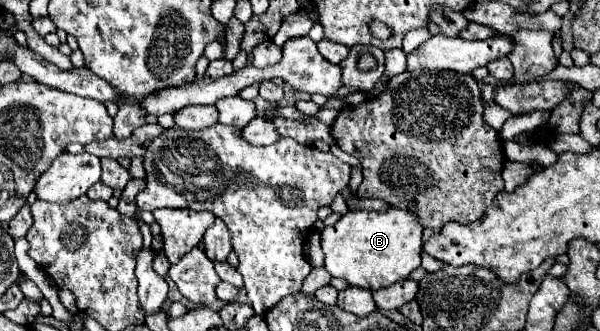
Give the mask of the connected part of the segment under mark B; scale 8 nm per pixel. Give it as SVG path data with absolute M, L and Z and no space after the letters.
M390 206L380 212L354 210L344 214L334 226L326 226L320 234L324 250L324 266L334 278L348 280L350 286L378 290L408 278L420 266L422 224L412 210Z

